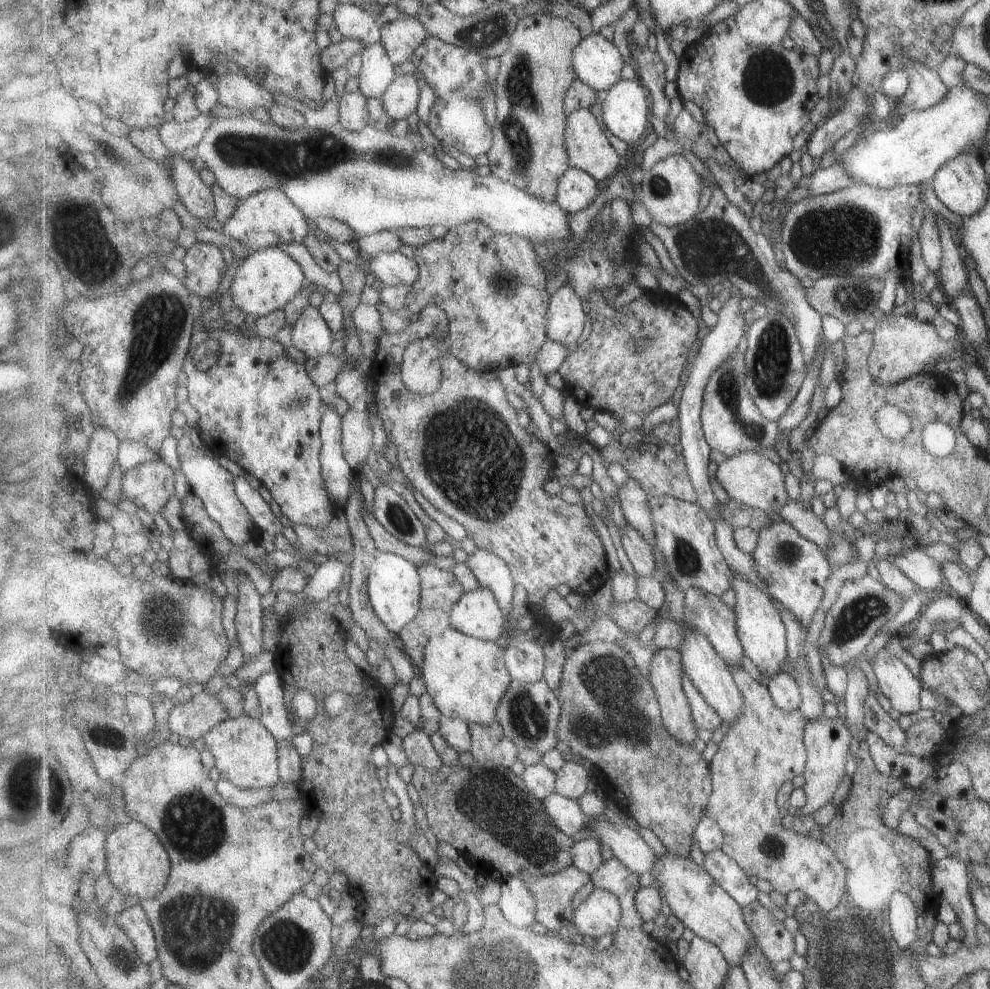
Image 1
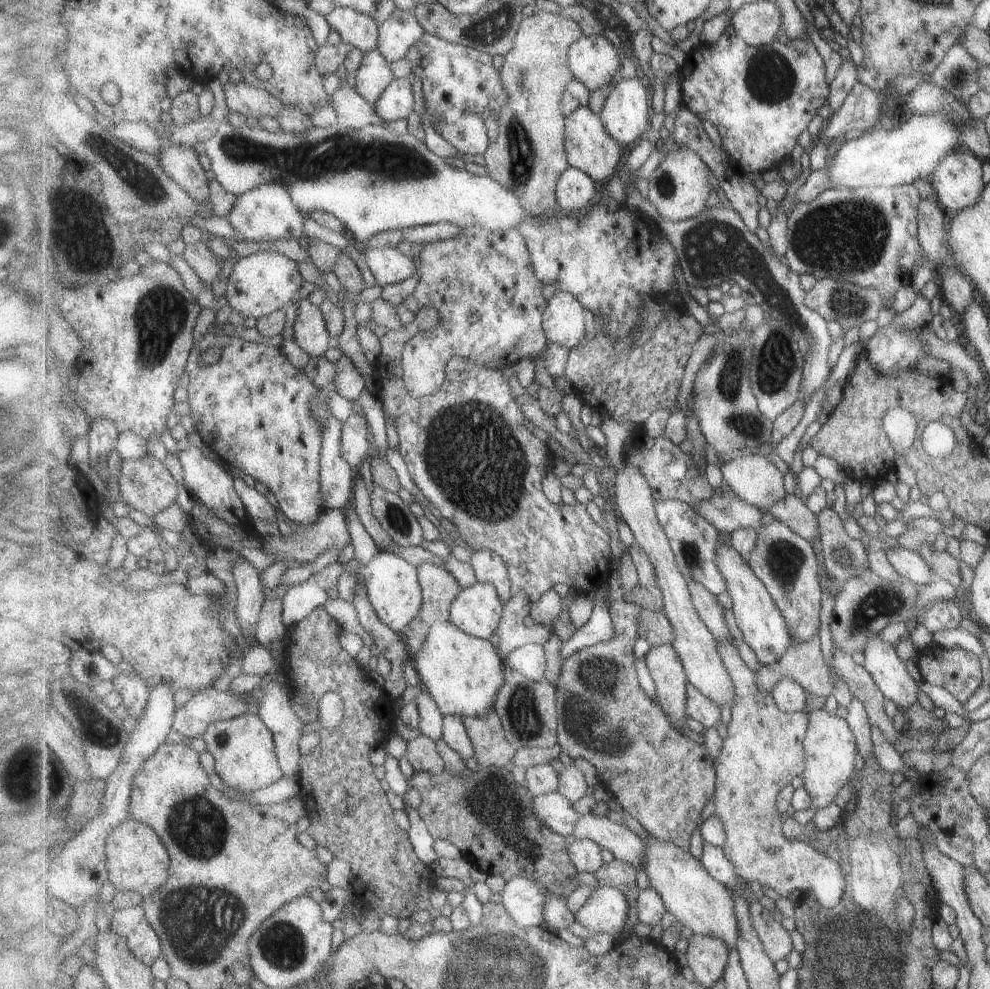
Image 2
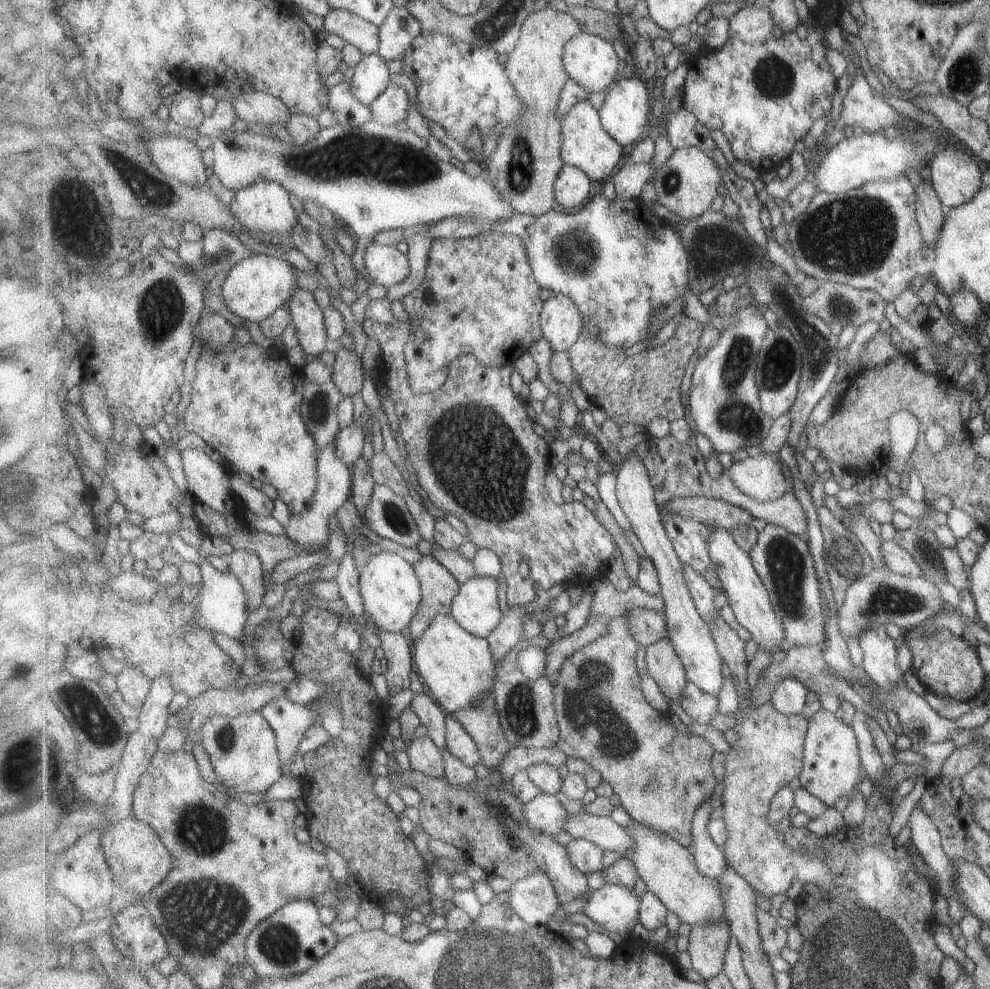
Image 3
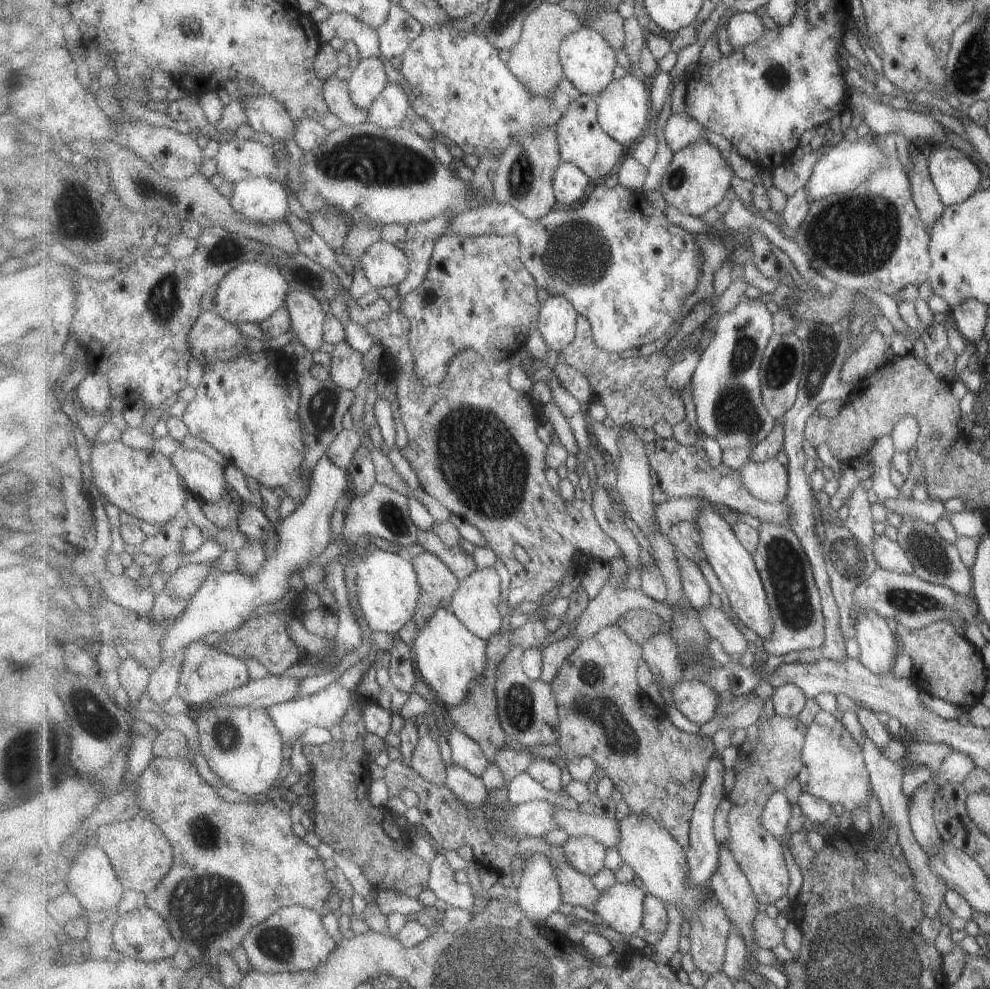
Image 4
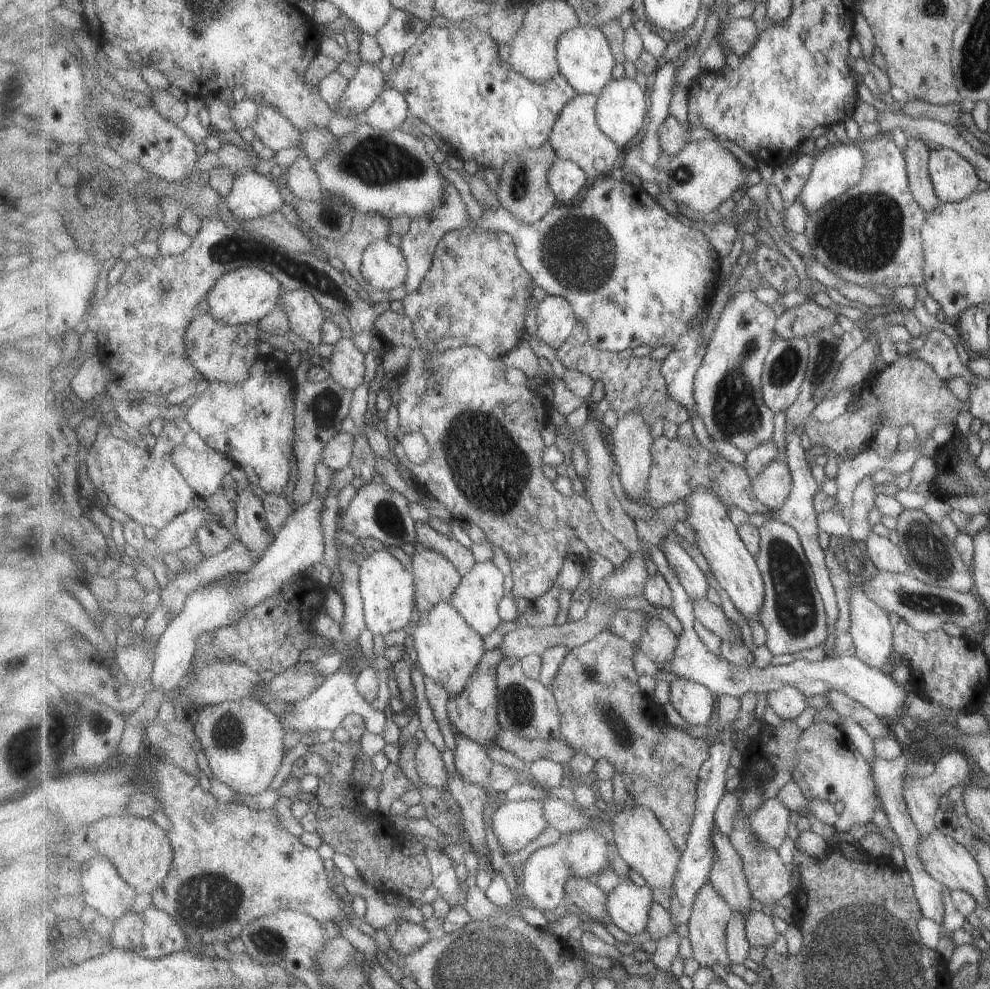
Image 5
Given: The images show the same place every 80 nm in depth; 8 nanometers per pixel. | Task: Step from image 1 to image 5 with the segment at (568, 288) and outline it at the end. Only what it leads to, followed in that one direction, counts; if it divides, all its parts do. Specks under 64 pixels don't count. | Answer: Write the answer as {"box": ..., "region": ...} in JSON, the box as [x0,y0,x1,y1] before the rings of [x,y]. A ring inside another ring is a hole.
{"box":[537,295,580,349],"region":[[[549,295],[537,304],[537,331],[539,339],[553,349],[559,349],[572,337],[580,319],[572,304],[563,296]]]}

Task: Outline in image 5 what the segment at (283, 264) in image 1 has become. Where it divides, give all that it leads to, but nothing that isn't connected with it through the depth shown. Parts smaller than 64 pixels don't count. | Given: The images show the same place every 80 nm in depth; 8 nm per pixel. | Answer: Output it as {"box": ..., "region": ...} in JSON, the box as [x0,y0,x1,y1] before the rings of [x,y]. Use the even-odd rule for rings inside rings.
{"box":[206,266,284,325],"region":[[[245,266],[225,274],[216,286],[213,286],[206,301],[209,307],[208,312],[221,323],[231,325],[259,324],[263,318],[268,317],[273,310],[280,306],[284,293],[283,284],[275,274],[271,274],[259,266]]]}

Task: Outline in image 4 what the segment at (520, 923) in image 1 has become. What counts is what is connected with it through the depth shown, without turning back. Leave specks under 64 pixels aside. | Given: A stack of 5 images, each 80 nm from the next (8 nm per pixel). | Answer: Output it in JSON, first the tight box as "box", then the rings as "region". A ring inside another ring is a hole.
{"box":[517,854,565,924],"region":[[[537,854],[523,867],[524,874],[517,889],[517,907],[535,924],[558,912],[565,903],[557,868],[547,854]]]}

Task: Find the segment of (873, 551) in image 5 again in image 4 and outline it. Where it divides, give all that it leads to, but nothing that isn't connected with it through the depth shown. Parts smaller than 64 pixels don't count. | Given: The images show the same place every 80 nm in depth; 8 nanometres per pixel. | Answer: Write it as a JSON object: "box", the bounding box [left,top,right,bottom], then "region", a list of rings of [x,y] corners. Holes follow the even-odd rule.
{"box":[871,536,914,574],"region":[[[876,536],[871,546],[876,564],[886,570],[899,574],[914,573],[914,565],[898,541],[891,541],[887,536]]]}

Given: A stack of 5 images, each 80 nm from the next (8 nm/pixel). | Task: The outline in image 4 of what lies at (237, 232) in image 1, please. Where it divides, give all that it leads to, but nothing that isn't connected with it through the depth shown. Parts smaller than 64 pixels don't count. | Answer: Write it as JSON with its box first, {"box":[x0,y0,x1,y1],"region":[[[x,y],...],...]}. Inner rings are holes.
{"box":[229,176,292,224],"region":[[[251,176],[234,186],[229,199],[232,208],[244,218],[259,224],[277,224],[287,221],[289,198],[292,192],[282,182],[271,178]]]}

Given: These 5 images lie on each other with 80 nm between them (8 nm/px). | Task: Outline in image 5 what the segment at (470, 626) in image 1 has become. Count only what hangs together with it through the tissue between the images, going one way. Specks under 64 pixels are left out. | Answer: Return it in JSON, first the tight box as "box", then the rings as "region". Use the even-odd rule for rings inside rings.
{"box":[450,560,509,637],"region":[[[493,560],[475,564],[471,572],[467,572],[461,577],[461,585],[450,600],[451,606],[462,614],[465,622],[469,624],[481,637],[491,634],[498,630],[501,624],[499,616],[499,602],[508,596],[509,576],[503,574]]]}

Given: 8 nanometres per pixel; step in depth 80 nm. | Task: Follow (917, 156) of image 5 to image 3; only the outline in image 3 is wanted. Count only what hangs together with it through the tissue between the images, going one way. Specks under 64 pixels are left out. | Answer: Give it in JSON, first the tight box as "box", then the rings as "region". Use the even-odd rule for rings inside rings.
{"box":[917,172,945,248],"region":[[[927,172],[923,174],[923,181],[917,188],[917,222],[920,223],[921,236],[929,246],[935,248],[939,236],[941,236],[941,224],[945,209],[941,205],[941,200],[933,188],[933,184],[929,181]]]}

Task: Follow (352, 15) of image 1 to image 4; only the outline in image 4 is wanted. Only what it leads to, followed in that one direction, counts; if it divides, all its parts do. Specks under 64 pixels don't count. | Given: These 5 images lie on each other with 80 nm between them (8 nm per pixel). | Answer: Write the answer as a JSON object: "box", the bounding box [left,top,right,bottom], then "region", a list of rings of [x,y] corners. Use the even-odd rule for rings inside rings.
{"box":[318,12,380,59],"region":[[[333,12],[318,24],[320,40],[327,43],[331,38],[339,37],[343,41],[357,44],[360,59],[380,57],[380,41],[378,30],[363,24],[359,18],[347,12]]]}

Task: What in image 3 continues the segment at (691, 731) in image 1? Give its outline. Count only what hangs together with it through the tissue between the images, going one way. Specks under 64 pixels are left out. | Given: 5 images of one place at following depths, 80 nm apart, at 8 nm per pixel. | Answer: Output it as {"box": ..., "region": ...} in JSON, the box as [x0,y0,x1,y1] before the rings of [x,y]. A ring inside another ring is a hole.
{"box":[646,638,687,702],"region":[[[669,638],[647,647],[646,664],[648,674],[659,684],[667,700],[681,702],[687,687],[685,666]]]}

